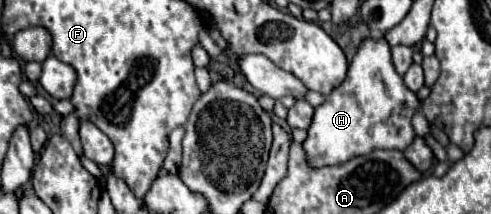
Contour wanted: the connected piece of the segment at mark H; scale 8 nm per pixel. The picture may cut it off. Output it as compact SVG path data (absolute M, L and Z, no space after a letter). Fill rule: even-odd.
M366 39L354 55L344 83L314 111L308 137L302 143L306 163L314 169L332 167L342 165L352 157L368 155L374 149L402 149L410 145L414 137L410 117L416 105L416 95L402 83L402 77L390 63L390 45L384 39ZM392 135L404 137L400 139L402 143L390 143Z

